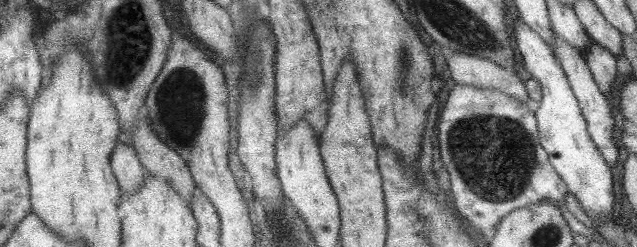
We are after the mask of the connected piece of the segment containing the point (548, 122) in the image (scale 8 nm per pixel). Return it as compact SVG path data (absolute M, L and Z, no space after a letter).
M519 16L515 18L515 23L513 23L513 36L511 38L515 40L515 48L521 56L525 71L531 75L531 78L537 80L541 89L541 100L537 102L534 117L536 118L540 146L545 150L549 162L566 184L566 189L588 212L587 216L592 219L595 230L597 218L607 217L610 221L615 221L610 213L613 206L611 170L589 138L586 122L577 99L569 87L553 51L545 46L545 42Z

